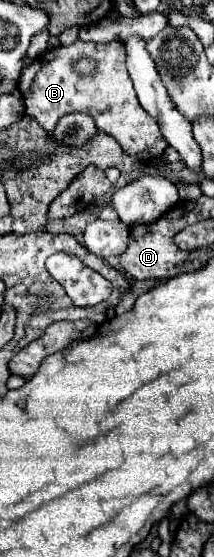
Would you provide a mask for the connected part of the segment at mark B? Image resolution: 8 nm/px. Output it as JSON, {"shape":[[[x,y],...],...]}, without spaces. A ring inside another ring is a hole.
{"shape":[[[75,41],[69,47],[57,47],[51,51],[45,51],[35,61],[31,61],[19,79],[19,91],[23,95],[25,113],[39,121],[39,125],[45,131],[53,131],[55,123],[73,111],[83,111],[95,119],[95,125],[111,135],[125,153],[129,153],[133,159],[149,161],[163,155],[163,151],[169,147],[165,143],[165,137],[161,135],[157,121],[145,113],[145,109],[139,105],[133,83],[127,73],[126,51],[121,41],[111,43],[83,43]],[[77,59],[91,59],[95,61],[95,69],[89,75],[81,75],[77,69],[73,69],[73,63]]]}

